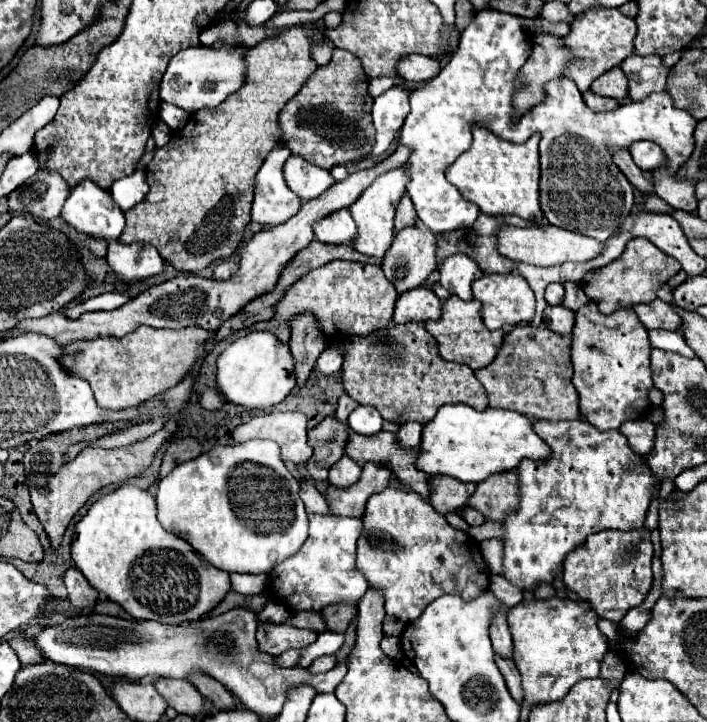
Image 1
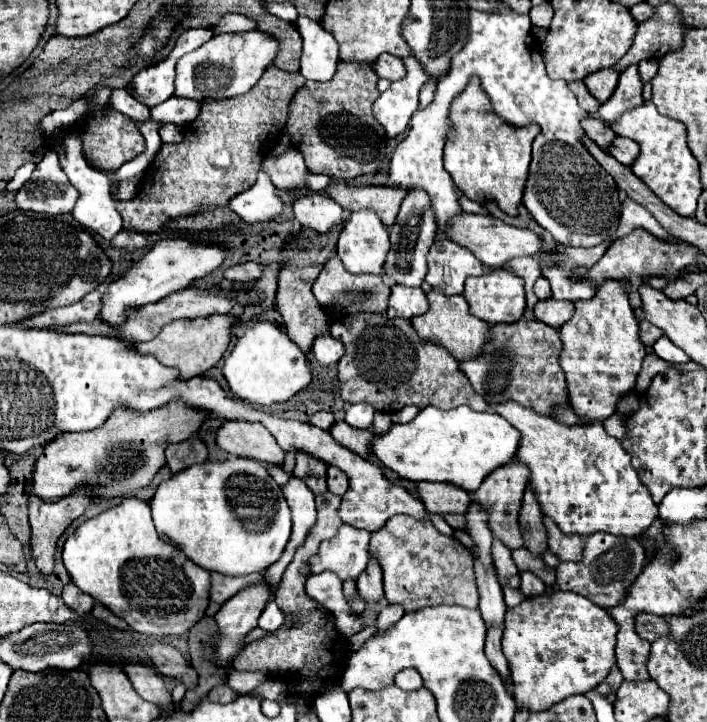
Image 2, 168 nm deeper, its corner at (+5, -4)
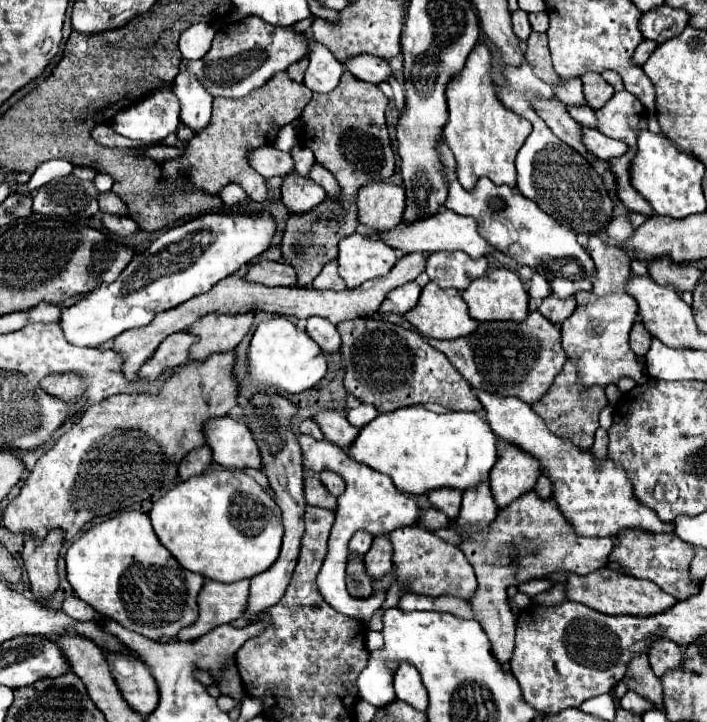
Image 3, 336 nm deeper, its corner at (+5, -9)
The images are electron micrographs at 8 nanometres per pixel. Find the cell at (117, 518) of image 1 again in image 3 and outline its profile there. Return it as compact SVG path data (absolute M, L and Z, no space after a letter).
M129 511L93 525L69 547L65 563L67 579L85 603L89 603L103 617L115 619L125 629L141 633L147 639L173 639L183 627L189 627L197 619L197 595L205 583L205 577L183 569L175 561L175 557L155 537L147 513Z

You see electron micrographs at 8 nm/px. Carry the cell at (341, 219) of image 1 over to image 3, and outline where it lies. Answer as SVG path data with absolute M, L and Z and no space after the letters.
M289 173L283 177L281 193L283 193L283 203L293 213L311 211L325 199L325 189L317 185L313 179L301 177L299 173Z

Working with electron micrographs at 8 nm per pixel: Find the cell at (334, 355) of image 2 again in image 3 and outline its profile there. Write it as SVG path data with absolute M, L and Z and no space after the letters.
M323 317L307 319L307 333L311 335L313 341L319 343L319 347L325 353L333 353L341 347L341 337L339 337L337 327L331 321L323 319Z

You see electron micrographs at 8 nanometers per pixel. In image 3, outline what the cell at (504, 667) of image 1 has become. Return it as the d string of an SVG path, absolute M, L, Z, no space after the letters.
M527 491L525 495L521 495L517 501L509 503L507 507L499 507L495 521L487 529L463 531L455 525L455 521L451 521L451 527L461 535L461 545L459 547L463 549L465 557L469 559L469 563L475 569L477 589L471 595L471 603L475 607L477 621L481 623L483 631L491 639L493 655L497 657L499 663L507 663L513 655L513 649L515 649L515 617L513 617L511 609L507 605L507 589L511 585L519 587L521 583L529 583L531 579L545 579L547 575L551 575L555 571L569 571L569 573L577 573L577 575L587 575L591 571L597 571L597 569L605 567L607 559L609 559L609 553L613 549L613 539L611 537L605 537L605 539L579 537L573 531L573 527L569 525L569 521L561 515L557 503L553 499L541 499L535 491Z

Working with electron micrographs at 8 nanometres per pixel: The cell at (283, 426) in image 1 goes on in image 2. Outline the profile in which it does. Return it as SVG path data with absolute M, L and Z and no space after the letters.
M227 422L217 430L217 446L229 454L281 466L285 450L261 422Z

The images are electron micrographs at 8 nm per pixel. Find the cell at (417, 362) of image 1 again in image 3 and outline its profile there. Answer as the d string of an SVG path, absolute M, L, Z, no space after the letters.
M371 317L343 321L337 329L343 339L341 353L347 367L345 389L359 401L375 405L379 413L391 413L417 403L439 403L451 411L483 411L473 387L419 333Z

